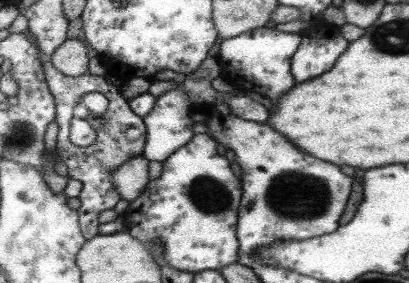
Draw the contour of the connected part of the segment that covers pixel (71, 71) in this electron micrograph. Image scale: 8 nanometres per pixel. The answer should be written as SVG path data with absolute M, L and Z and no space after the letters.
M66 39L50 57L50 64L66 77L86 78L88 69L87 45L82 39Z

